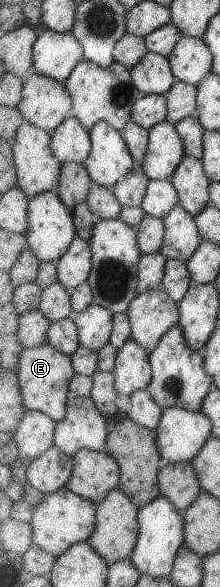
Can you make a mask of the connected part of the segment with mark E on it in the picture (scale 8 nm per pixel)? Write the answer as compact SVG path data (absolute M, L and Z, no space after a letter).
M49 342L39 348L25 349L21 353L18 375L28 409L49 413L57 422L67 418L70 382L77 375L71 355L65 354Z

